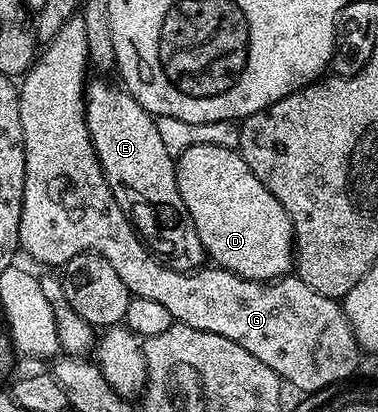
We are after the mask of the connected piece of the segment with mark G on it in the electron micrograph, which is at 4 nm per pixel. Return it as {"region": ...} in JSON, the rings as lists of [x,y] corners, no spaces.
{"region":[[[74,17],[70,21],[66,21],[66,25],[58,31],[51,43],[47,44],[37,54],[32,66],[28,68],[23,76],[22,82],[24,84],[22,82],[19,84],[22,137],[24,138],[24,152],[26,153],[26,185],[22,193],[22,217],[20,218],[20,251],[23,254],[28,254],[32,259],[37,259],[40,263],[45,263],[48,267],[56,267],[56,269],[63,268],[64,264],[79,255],[87,255],[89,253],[101,255],[106,261],[110,261],[110,265],[114,265],[114,273],[118,273],[118,277],[122,277],[122,285],[126,285],[129,295],[150,297],[150,301],[158,301],[165,309],[170,309],[170,317],[175,322],[182,325],[190,325],[190,329],[202,329],[202,333],[218,333],[218,337],[226,337],[226,341],[234,341],[234,345],[242,345],[242,349],[246,349],[246,353],[254,353],[254,357],[258,357],[258,361],[262,361],[262,365],[270,365],[270,369],[274,369],[274,373],[279,375],[287,386],[289,383],[290,386],[297,387],[300,391],[324,391],[327,387],[332,387],[335,383],[340,383],[343,379],[350,378],[355,373],[356,366],[360,363],[362,348],[356,342],[352,326],[348,323],[347,317],[344,316],[343,306],[337,300],[330,297],[322,297],[318,293],[314,293],[314,289],[310,289],[310,285],[306,285],[302,280],[295,277],[281,277],[271,281],[244,279],[240,275],[235,275],[224,270],[223,267],[215,265],[205,265],[195,271],[170,271],[157,256],[153,255],[144,246],[140,236],[136,234],[131,218],[125,215],[124,210],[118,205],[118,201],[102,173],[102,165],[98,161],[96,150],[92,144],[92,138],[88,132],[86,113],[84,112],[86,84],[90,79],[88,71],[90,72],[90,64],[88,61],[88,46],[86,45],[84,21],[83,18]]]}

